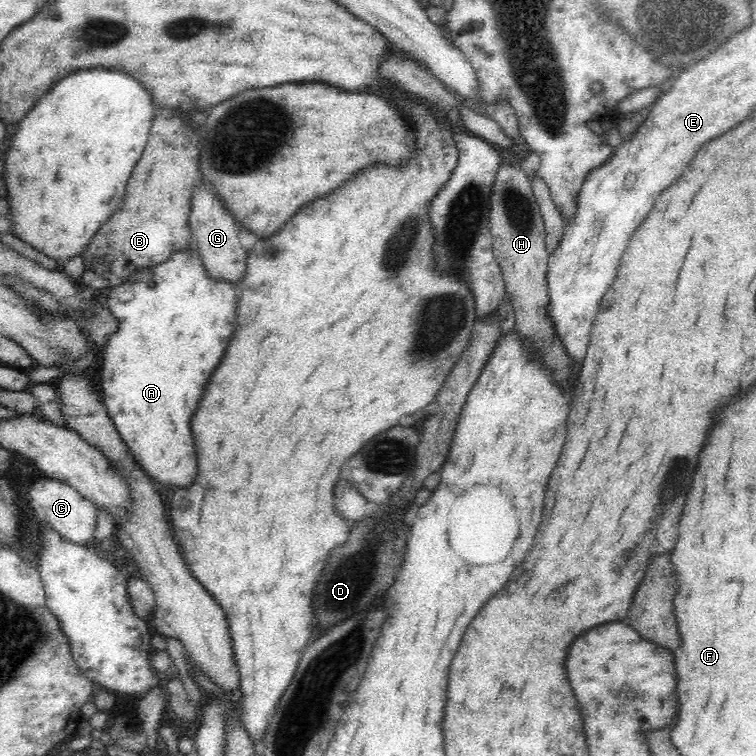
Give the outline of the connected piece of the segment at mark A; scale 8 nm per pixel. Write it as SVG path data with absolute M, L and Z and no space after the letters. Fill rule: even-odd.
M192 247L176 251L159 265L138 270L126 282L110 286L105 306L119 325L99 353L98 384L118 434L156 485L184 488L190 486L198 474L190 418L196 412L204 386L218 366L222 350L226 350L236 328L238 293L232 283L209 278L200 261L200 253Z

